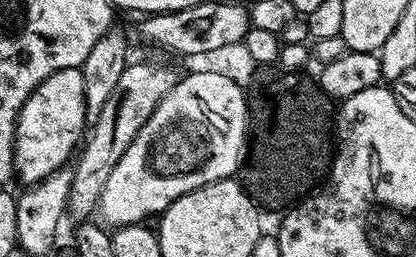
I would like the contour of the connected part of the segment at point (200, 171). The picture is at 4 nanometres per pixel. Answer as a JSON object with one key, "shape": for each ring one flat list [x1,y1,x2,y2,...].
{"shape":[[195,71,184,79,182,76,173,89,161,97,149,121,141,125,141,133,133,137,133,145,125,149,121,161,117,161,113,173,109,173,97,208,98,214,103,214,102,222,115,229,142,224,150,215,162,215,177,197,185,197,185,193,193,193,193,189,201,189,213,181,232,178,242,164,246,141,247,96,244,88,239,88,219,71]]}

